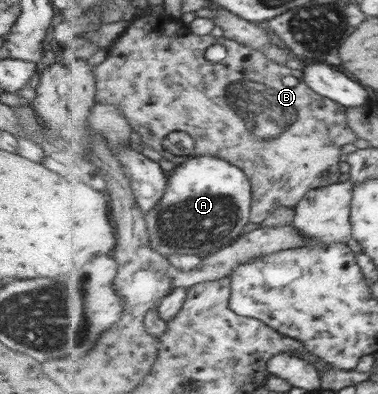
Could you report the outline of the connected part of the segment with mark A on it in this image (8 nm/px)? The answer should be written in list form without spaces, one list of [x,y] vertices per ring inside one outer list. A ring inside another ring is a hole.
[[[190,156],[183,159],[183,164],[168,172],[169,182],[161,204],[149,212],[145,212],[145,220],[149,228],[150,247],[161,255],[195,254],[205,258],[209,252],[217,252],[231,246],[249,224],[251,204],[254,204],[254,191],[251,190],[250,178],[227,159],[214,156]]]

